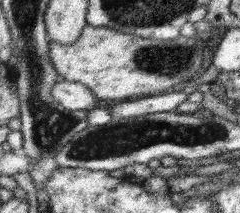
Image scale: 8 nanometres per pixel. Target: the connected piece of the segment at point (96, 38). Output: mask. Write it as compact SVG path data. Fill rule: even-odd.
M87 25L81 32L79 40L71 45L63 45L61 42L49 42L49 59L53 61L53 67L57 69L59 75L63 75L65 80L71 83L81 83L89 87L96 95L97 100L105 99L133 99L150 97L165 92L182 90L185 83L192 82L203 67L203 55L207 43L203 43L206 38L204 35L195 37L179 36L173 40L153 40L144 37L137 37L133 34L121 32L109 28Z

